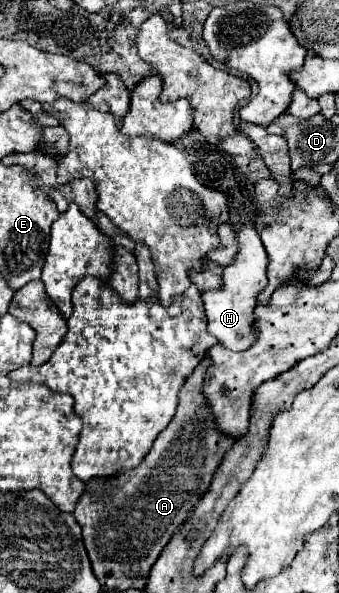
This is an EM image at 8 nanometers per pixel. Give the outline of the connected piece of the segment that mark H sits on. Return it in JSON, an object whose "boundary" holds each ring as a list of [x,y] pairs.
{"boundary":[[[247,224],[236,231],[238,251],[230,265],[222,269],[222,287],[214,291],[204,291],[202,301],[208,317],[208,331],[228,349],[242,351],[254,343],[252,335],[252,321],[254,321],[254,307],[256,295],[266,287],[266,265],[268,257],[264,257],[264,247],[253,224]]]}

